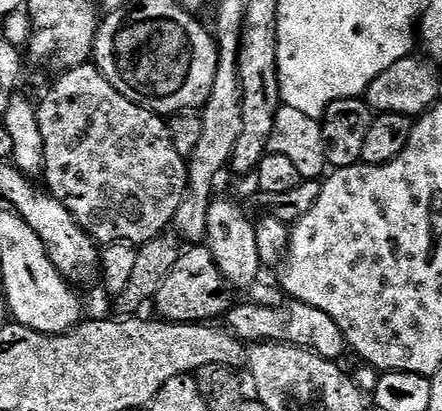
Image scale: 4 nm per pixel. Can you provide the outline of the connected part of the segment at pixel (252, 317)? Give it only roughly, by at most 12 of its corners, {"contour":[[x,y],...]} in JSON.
{"contour":[[295,299],[233,304],[241,343],[297,345],[328,361],[346,353],[338,323]]}

